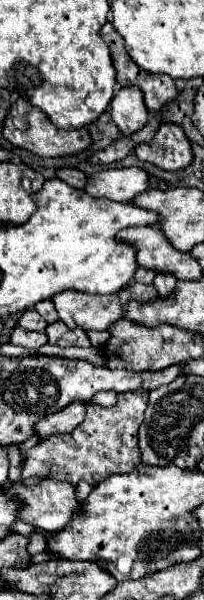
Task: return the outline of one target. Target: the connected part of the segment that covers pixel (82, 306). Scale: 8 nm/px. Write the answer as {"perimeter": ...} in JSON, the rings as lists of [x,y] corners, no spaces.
{"perimeter":[[[133,284],[129,288],[123,288],[111,296],[93,296],[93,294],[85,294],[85,292],[77,292],[77,290],[63,290],[59,294],[55,294],[53,304],[59,312],[59,318],[71,326],[71,328],[83,328],[83,330],[107,330],[109,324],[117,322],[119,318],[123,318],[123,304],[127,304],[129,300],[143,300],[143,296],[149,294],[157,294],[155,286],[145,286],[145,284]]]}

